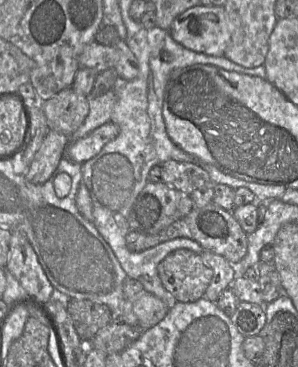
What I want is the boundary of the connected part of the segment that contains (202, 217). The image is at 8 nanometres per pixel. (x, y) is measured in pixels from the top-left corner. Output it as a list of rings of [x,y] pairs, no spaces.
[[[210,202],[204,207],[194,207],[188,215],[157,234],[148,235],[130,230],[126,235],[126,246],[131,252],[141,252],[171,239],[189,238],[196,241],[204,250],[221,255],[235,265],[247,253],[247,235],[234,218],[232,211],[225,210]]]

